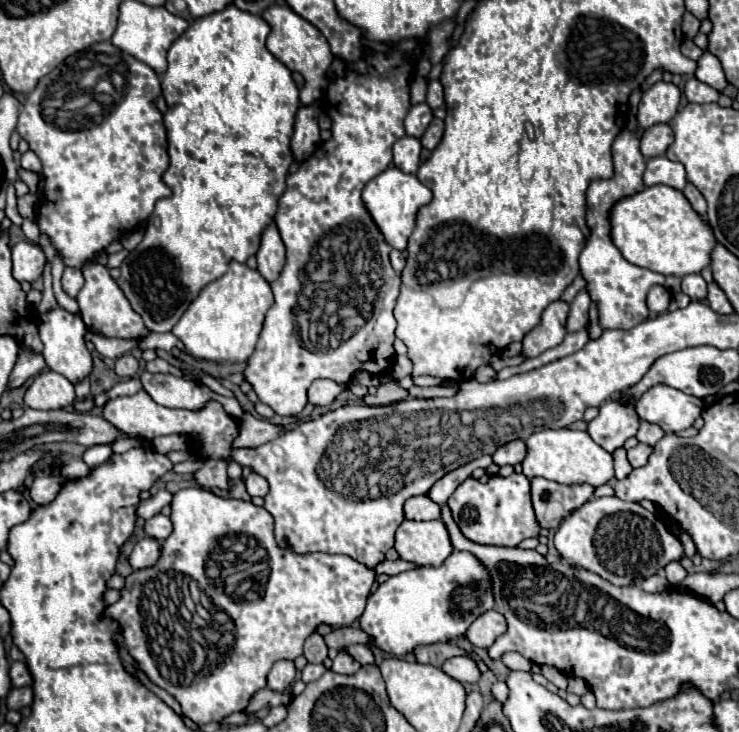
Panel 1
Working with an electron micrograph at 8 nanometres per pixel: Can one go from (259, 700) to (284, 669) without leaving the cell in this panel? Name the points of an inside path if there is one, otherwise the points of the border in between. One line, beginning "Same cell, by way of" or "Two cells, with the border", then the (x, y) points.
Two cells, with the border (266, 687), (268, 687), (271, 691), (274, 692), (290, 692)

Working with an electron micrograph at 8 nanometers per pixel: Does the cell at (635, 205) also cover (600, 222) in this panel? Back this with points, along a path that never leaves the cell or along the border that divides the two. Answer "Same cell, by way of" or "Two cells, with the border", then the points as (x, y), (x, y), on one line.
Two cells, with the border (645, 187), (639, 194), (616, 202), (610, 212), (612, 240), (616, 248), (622, 253), (622, 256), (636, 266)

